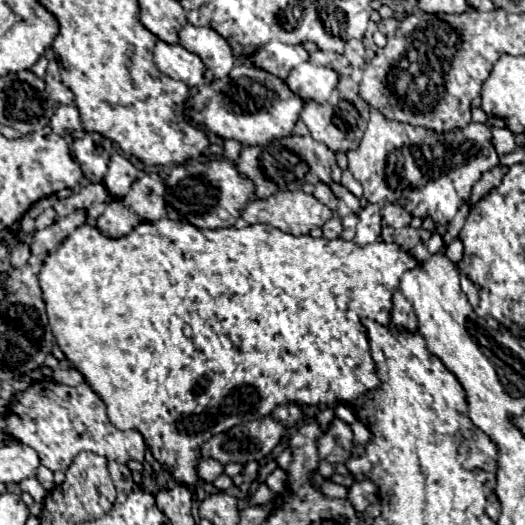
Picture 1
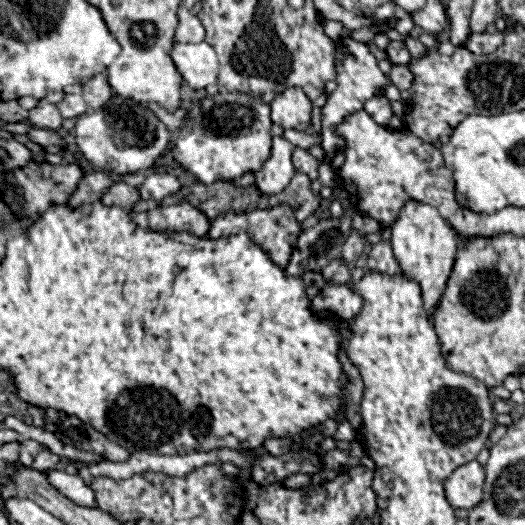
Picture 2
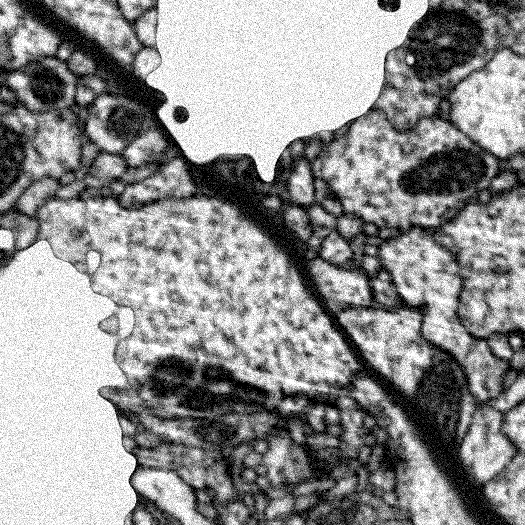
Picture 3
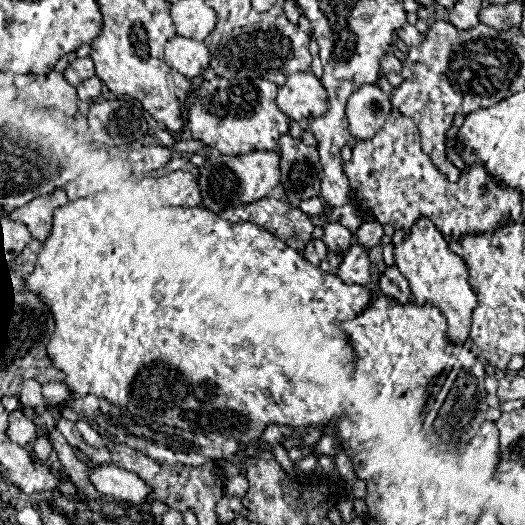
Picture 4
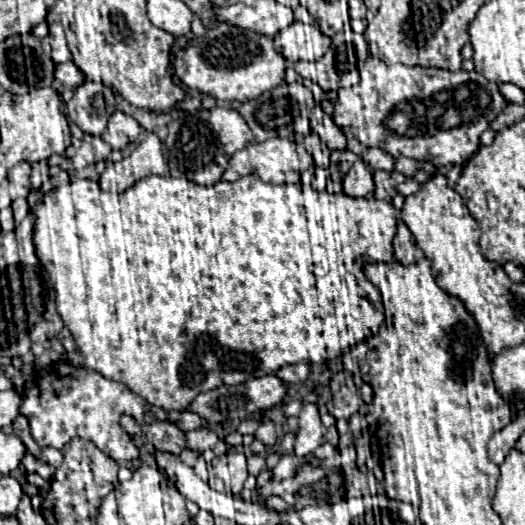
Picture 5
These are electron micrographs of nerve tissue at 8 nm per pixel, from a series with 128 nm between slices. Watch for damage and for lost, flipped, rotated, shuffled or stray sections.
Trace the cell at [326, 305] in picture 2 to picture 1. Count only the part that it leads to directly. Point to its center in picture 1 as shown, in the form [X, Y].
[369, 224]

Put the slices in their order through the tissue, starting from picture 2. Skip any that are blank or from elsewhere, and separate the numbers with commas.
2, 4, 3, 5, 1

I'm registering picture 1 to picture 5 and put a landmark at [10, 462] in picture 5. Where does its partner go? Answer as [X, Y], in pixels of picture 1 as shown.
[14, 474]

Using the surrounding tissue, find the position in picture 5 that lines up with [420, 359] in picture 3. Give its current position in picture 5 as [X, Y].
[437, 295]

